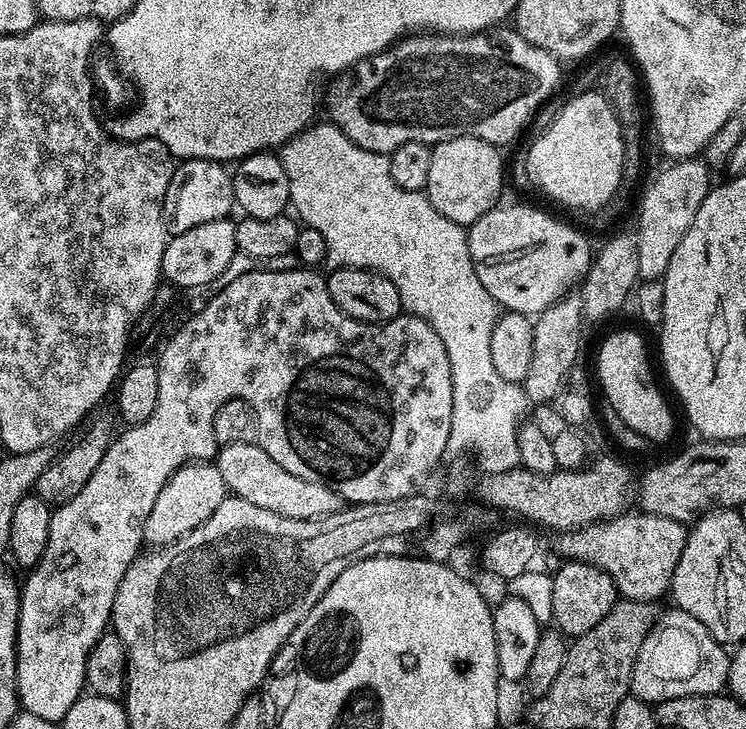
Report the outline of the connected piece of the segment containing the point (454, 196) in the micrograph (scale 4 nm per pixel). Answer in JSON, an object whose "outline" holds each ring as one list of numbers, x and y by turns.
{"outline":[[458,134,449,140,442,140,432,148,432,157,430,158,430,178,426,195,428,201,450,222,467,226,473,224,482,214,486,214,491,208,497,207,500,191,504,188,504,160,500,157,501,149,495,144,486,142,482,138,474,138]]}

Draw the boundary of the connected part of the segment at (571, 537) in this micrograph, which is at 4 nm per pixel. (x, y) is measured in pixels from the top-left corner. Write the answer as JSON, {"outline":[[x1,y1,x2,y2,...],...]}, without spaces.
{"outline":[[632,510,623,516,614,516,611,520,600,520,596,524,588,524,570,532,561,532,555,537,556,548,564,555,565,561,581,560,604,568,606,574,614,582,617,593,626,600,659,601,659,596,672,587,674,570,678,566,678,558,682,558,682,550,686,546,688,528,681,521,655,516,643,510]]}

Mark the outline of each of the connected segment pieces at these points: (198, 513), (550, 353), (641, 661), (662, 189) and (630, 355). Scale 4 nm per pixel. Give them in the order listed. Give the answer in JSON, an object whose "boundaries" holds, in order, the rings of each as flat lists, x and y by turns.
{"boundaries":[[[189,462,181,466,162,486,162,494,154,501,154,507,150,509,150,515,146,517,146,530,144,531,144,543,148,546,172,544,178,538,190,534,218,506,222,506,224,497,229,495,226,482,222,482,222,474,218,474,215,463]],[[579,295,561,296,559,300,535,317,534,358,530,358,530,370,522,381,525,396,533,405,544,404,547,400,555,401,568,379,569,372,577,367,576,359,580,356,580,327,586,324,584,307]],[[675,606,661,611,656,623,646,634,638,658,634,662,631,695,645,700,647,704,661,704,670,698,687,696,714,696,725,691,728,682,730,652,725,645,717,642,686,610]],[[703,159,677,160,669,165,653,178,652,185,640,200,640,221,636,224,634,235,641,281,660,280,663,277,670,266,670,258,674,258,674,250,678,250,678,242,686,238,686,230,690,230,694,214,698,214,698,206,702,206,714,184,713,173]],[[612,332,601,342,600,349,596,352,594,380,599,391,600,388,604,391,604,400,608,403,607,407,614,414,618,414,618,418,622,418,622,422,626,422,626,426,630,426,630,430,638,430,638,434,642,434,642,438,646,438,653,445,664,444,671,438,672,431,676,428,676,420,672,417,672,408,668,405,667,398,664,397,665,389,662,384,662,389,660,389,660,384,656,381,655,374,652,373,652,364,648,361,648,348,638,333]]]}

